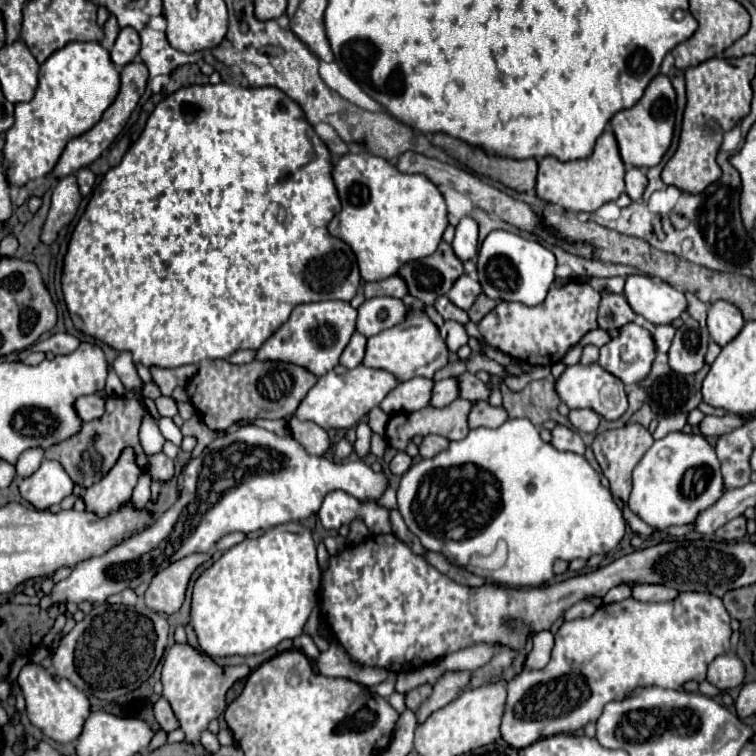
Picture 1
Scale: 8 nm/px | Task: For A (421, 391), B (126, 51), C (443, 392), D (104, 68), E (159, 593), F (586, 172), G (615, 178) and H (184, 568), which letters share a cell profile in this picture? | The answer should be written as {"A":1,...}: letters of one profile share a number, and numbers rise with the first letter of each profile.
{"A":1,"B":2,"C":3,"D":4,"E":5,"F":6,"G":6,"H":5}

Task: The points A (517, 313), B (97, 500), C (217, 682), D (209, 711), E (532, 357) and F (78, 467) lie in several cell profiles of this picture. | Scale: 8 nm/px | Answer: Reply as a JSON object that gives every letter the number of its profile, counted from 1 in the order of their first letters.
{"A":1,"B":2,"C":3,"D":3,"E":1,"F":4}

